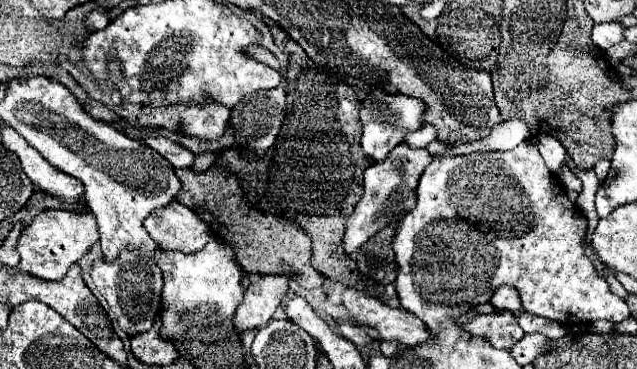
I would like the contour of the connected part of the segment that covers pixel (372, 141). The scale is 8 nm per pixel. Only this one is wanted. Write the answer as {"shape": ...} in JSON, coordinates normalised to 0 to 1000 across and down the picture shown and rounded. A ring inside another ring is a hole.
{"shape":[[[581,241],[575,247],[575,263],[565,274],[565,328],[568,328],[568,404],[575,420],[581,420],[587,436],[600,436],[612,404],[619,404],[625,388],[637,377],[644,355],[656,355],[666,328],[666,295],[669,285],[656,274],[653,263],[641,263],[634,252],[603,252],[600,241]]]}

